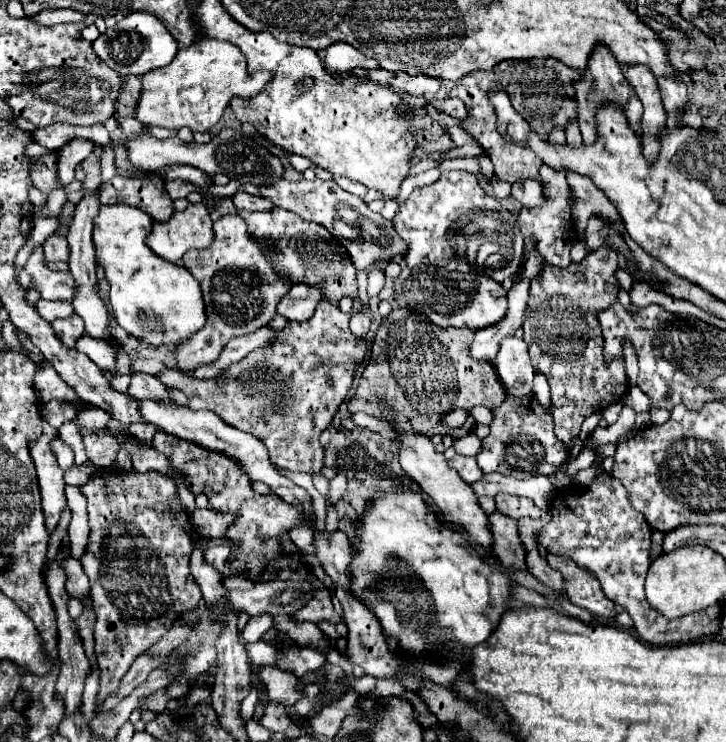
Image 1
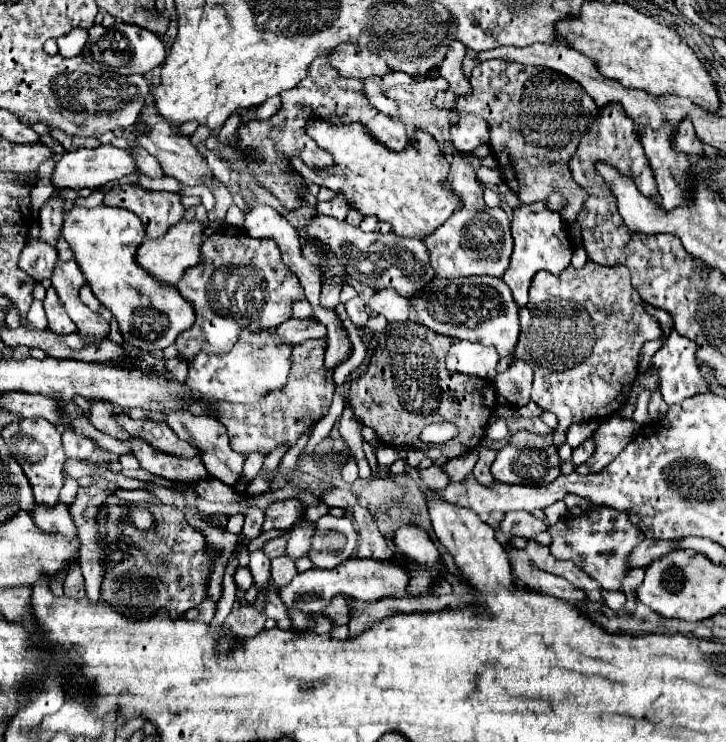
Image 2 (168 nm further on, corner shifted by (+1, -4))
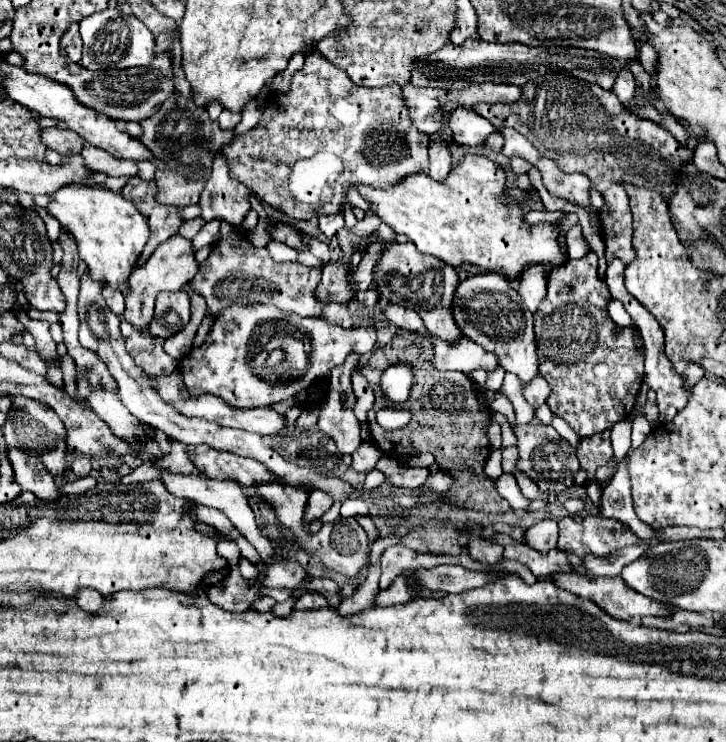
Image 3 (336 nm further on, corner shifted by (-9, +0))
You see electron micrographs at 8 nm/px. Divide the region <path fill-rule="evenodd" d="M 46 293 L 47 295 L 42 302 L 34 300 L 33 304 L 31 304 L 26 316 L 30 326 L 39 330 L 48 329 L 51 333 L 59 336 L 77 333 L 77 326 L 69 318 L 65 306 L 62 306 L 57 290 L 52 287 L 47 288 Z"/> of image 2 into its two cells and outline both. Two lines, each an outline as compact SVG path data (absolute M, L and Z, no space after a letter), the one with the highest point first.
M52 287L47 288L46 293L47 295L42 302L48 320L48 330L59 336L71 335L74 332L77 333L77 326L69 318L65 306L62 306L61 300L58 298L57 290Z
M34 300L26 318L29 320L30 326L32 326L32 328L39 330L48 329L48 320L46 311L43 308L43 302Z

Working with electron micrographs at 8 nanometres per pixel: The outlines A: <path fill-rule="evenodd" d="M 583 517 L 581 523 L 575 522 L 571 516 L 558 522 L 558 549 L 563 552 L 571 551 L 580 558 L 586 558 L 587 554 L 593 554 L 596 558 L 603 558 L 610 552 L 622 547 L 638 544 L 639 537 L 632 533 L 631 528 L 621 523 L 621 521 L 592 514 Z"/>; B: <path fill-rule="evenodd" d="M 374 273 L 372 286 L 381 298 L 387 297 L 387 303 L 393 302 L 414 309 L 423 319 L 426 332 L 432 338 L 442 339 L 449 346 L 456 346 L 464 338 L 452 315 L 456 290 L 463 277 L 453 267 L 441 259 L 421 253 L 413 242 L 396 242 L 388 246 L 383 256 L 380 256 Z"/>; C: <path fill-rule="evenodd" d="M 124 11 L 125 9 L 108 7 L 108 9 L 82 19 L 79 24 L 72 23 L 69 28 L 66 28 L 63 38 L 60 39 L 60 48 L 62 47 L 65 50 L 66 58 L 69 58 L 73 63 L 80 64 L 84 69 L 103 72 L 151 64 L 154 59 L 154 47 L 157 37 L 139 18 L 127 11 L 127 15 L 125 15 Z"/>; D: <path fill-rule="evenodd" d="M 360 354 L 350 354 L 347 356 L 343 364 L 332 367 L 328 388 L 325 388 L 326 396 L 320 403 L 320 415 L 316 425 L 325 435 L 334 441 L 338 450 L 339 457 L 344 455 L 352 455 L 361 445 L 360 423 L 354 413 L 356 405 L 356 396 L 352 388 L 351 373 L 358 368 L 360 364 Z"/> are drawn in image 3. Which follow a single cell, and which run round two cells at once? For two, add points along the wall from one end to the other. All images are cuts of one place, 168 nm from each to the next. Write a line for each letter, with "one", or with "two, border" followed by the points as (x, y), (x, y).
A: one
B: one
C: two, border (79, 24), (78, 32), (82, 47), (78, 62)
D: one

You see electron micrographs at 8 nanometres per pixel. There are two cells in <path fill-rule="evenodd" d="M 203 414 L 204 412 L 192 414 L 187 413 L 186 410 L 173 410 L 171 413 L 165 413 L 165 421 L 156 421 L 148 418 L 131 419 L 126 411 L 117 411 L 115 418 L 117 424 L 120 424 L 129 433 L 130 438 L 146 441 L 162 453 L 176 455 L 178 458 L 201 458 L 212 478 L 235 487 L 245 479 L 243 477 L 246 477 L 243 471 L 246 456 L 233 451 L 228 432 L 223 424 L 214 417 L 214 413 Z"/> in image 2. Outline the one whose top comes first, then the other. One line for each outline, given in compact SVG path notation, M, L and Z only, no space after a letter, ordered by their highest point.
M173 410L171 413L165 413L165 423L178 435L178 439L182 439L192 447L195 447L197 451L200 451L200 458L212 478L219 479L219 481L235 487L236 484L245 479L243 477L246 477L243 471L243 463L246 460L246 456L233 451L229 442L228 432L223 427L223 424L214 417L214 413L203 414L204 412L192 414L187 413L186 410Z
M126 411L116 412L117 424L120 424L130 438L138 438L164 454L176 455L178 458L200 458L200 451L189 445L165 421L155 419L131 419Z

